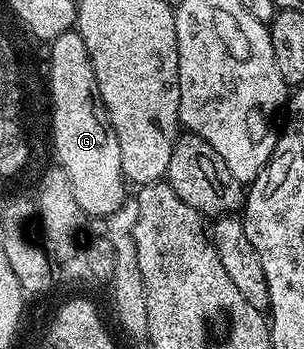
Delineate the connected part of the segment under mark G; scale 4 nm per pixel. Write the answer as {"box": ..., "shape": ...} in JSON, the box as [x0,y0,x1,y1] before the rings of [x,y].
{"box":[50,29,126,219],"shape":[[[75,29],[67,30],[62,36],[58,36],[50,44],[52,49],[51,60],[53,62],[53,77],[55,79],[55,95],[57,111],[50,117],[50,123],[52,123],[52,146],[56,149],[55,161],[66,172],[66,176],[70,176],[70,188],[74,188],[74,200],[78,200],[78,208],[89,219],[102,218],[109,219],[112,214],[118,212],[122,208],[126,193],[124,193],[124,186],[126,187],[126,179],[122,172],[122,148],[118,148],[118,136],[114,132],[112,127],[112,121],[108,118],[108,109],[104,107],[104,101],[100,95],[100,89],[98,88],[98,80],[94,76],[94,68],[92,67],[92,61],[90,56],[86,52],[86,44],[82,40],[82,36]]]}

